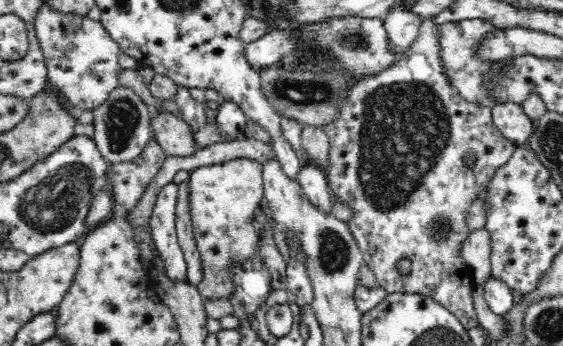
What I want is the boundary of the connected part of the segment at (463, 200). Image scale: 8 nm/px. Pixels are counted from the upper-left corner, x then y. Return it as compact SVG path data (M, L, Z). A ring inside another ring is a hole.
M430 16L420 23L419 36L409 47L405 55L401 56L399 63L393 65L389 69L383 70L381 73L367 77L363 81L351 85L348 97L335 105L337 115L333 121L321 126L321 129L330 141L331 167L328 170L328 184L333 195L342 199L352 209L351 221L348 221L350 233L354 236L359 244L359 249L363 252L364 263L373 270L373 274L377 278L376 285L381 286L385 290L386 295L391 293L415 293L424 297L431 297L440 305L447 308L451 314L455 315L466 330L478 326L479 322L475 317L475 308L473 308L472 294L475 289L475 280L473 280L473 272L471 266L463 261L459 256L461 249L461 241L467 239L469 228L465 224L465 211L469 209L473 200L477 198L477 193L483 191L485 183L497 173L503 165L510 161L515 153L517 146L507 138L503 138L495 128L493 128L493 120L491 120L492 107L481 107L480 104L463 100L457 92L457 88L451 84L446 74L445 64L441 58L441 31L439 23L435 23L435 16ZM473 153L478 157L478 163L473 167L464 165L464 156Z

